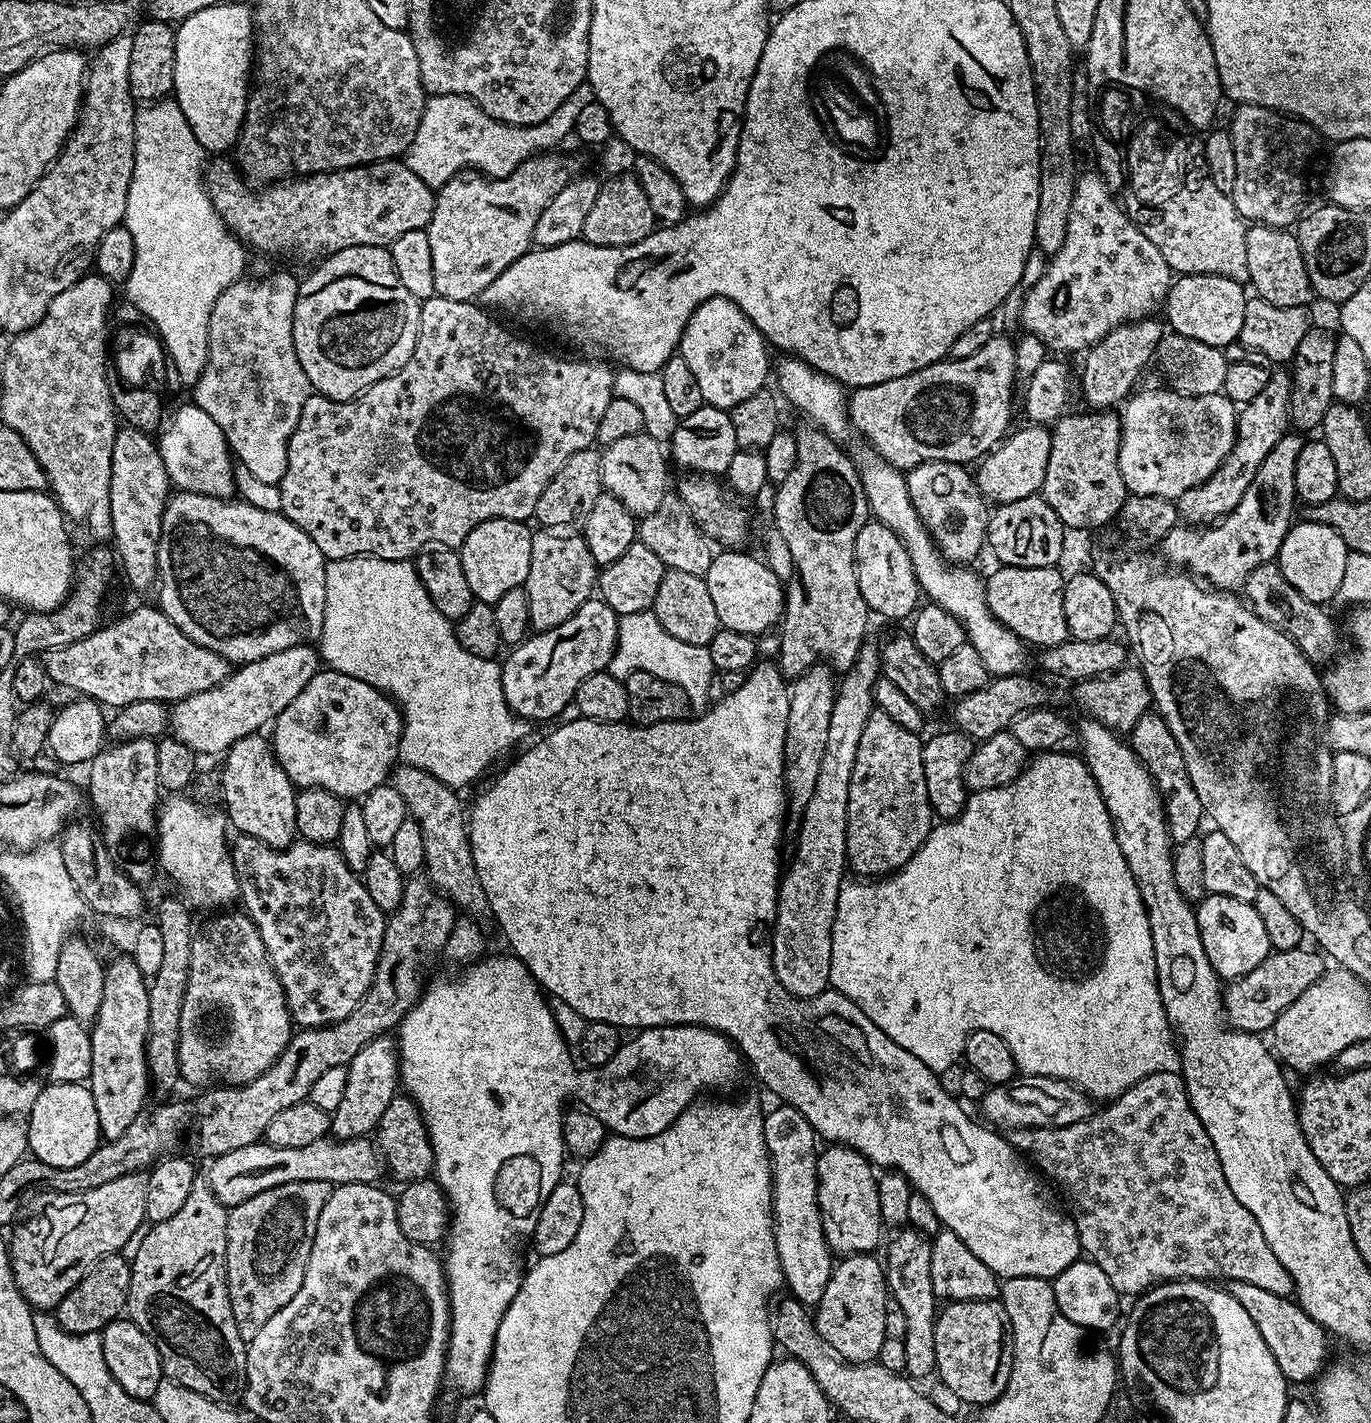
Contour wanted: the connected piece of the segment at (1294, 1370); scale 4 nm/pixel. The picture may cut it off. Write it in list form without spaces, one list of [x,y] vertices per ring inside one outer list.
[[[1229,1280],[1226,1290],[1240,1303],[1242,1310],[1250,1314],[1254,1326],[1258,1326],[1258,1334],[1270,1346],[1270,1354],[1274,1354],[1274,1362],[1282,1370],[1282,1374],[1293,1385],[1300,1384],[1303,1380],[1315,1381],[1325,1371],[1328,1356],[1328,1343],[1330,1337],[1324,1327],[1314,1318],[1310,1318],[1295,1299],[1270,1294],[1270,1290],[1262,1290],[1262,1286],[1254,1286],[1251,1282],[1238,1282]]]

